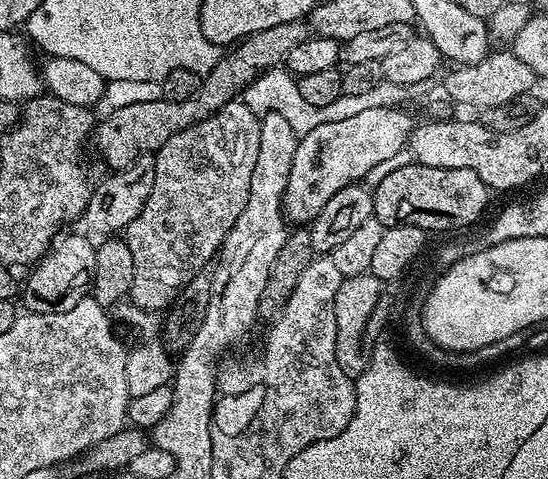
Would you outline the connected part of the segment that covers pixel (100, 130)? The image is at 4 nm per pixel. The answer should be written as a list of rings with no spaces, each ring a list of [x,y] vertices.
[[[289,21],[285,25],[273,25],[273,29],[261,29],[246,39],[240,39],[237,46],[228,50],[231,51],[228,55],[226,52],[220,58],[213,70],[202,76],[194,99],[139,99],[136,103],[127,103],[124,107],[117,108],[104,119],[100,118],[93,128],[96,149],[107,158],[108,168],[111,169],[127,167],[137,157],[159,151],[161,145],[173,137],[173,133],[181,133],[181,129],[189,129],[189,125],[208,119],[214,111],[242,96],[243,90],[261,73],[283,67],[289,53],[293,53],[293,49],[297,49],[301,41],[311,38],[312,34],[310,22]]]

